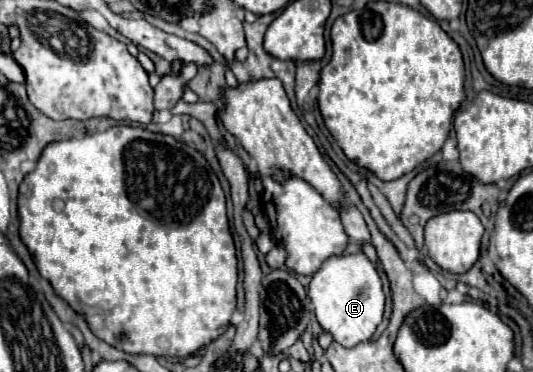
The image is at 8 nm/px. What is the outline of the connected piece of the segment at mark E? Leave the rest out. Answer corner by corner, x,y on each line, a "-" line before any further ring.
363,253
329,257
313,275
307,293
315,307
319,325
343,347
355,347
371,339
383,319
385,295
381,289
381,279

